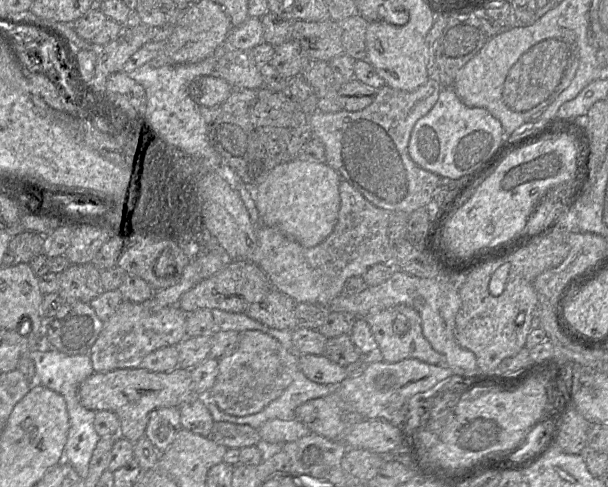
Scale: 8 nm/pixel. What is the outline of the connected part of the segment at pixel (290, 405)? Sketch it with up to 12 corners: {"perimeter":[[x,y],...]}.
{"perimeter":[[301,370],[263,410],[232,416],[207,401],[214,422],[258,429],[271,419],[292,420],[301,404],[335,391],[311,381]]}

